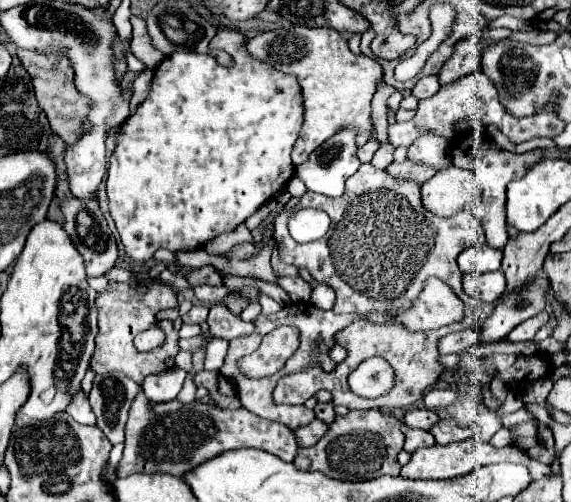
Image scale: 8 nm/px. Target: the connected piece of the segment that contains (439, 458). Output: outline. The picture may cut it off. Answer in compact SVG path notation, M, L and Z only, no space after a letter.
M466 439L466 441L460 441L460 443L450 443L450 445L422 447L422 449L418 449L418 451L412 453L412 459L402 467L400 475L406 477L406 479L452 479L452 477L466 475L466 473L474 471L476 467L482 467L482 465L488 465L488 463L498 463L498 461L512 461L512 463L524 463L524 465L528 465L532 479L552 477L550 467L542 465L540 461L530 459L526 453L518 451L514 445L496 449L490 443L484 443L482 439Z

